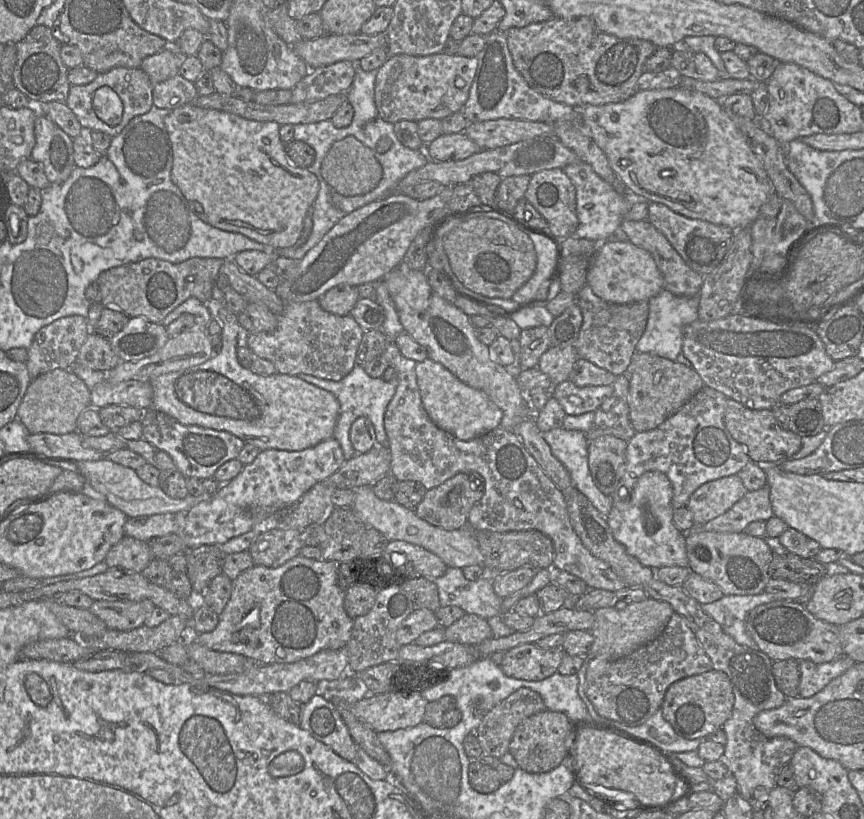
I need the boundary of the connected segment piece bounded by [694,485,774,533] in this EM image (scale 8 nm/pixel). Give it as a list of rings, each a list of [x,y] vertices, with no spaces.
[[[764,485],[759,490],[748,492],[725,513],[702,526],[694,526],[700,531],[744,532],[754,521],[767,521],[774,515],[770,502],[770,489]]]

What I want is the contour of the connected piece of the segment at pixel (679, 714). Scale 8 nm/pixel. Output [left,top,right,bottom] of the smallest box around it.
[661,670,734,740]

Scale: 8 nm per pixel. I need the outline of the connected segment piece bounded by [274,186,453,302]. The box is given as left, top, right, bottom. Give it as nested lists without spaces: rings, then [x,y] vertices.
[[[445,186],[440,193],[426,200],[416,200],[403,192],[393,192],[384,199],[368,203],[344,215],[299,261],[295,274],[282,280],[274,292],[284,302],[305,302],[318,300],[326,291],[340,284],[357,287],[383,281],[402,262],[416,235],[447,210],[452,187]]]

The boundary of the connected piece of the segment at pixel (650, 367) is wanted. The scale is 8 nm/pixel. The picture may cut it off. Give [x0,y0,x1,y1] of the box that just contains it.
[629,352,704,432]

